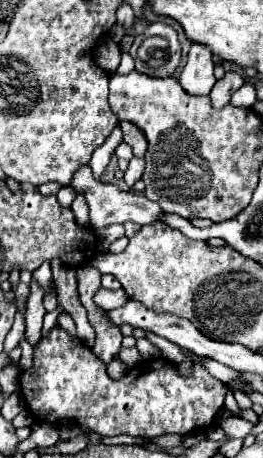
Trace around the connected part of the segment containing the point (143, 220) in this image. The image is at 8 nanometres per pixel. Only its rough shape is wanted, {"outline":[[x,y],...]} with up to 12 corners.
{"outline":[[89,166],[71,186],[85,192],[89,224],[153,224],[159,206],[133,190],[103,184]]}

